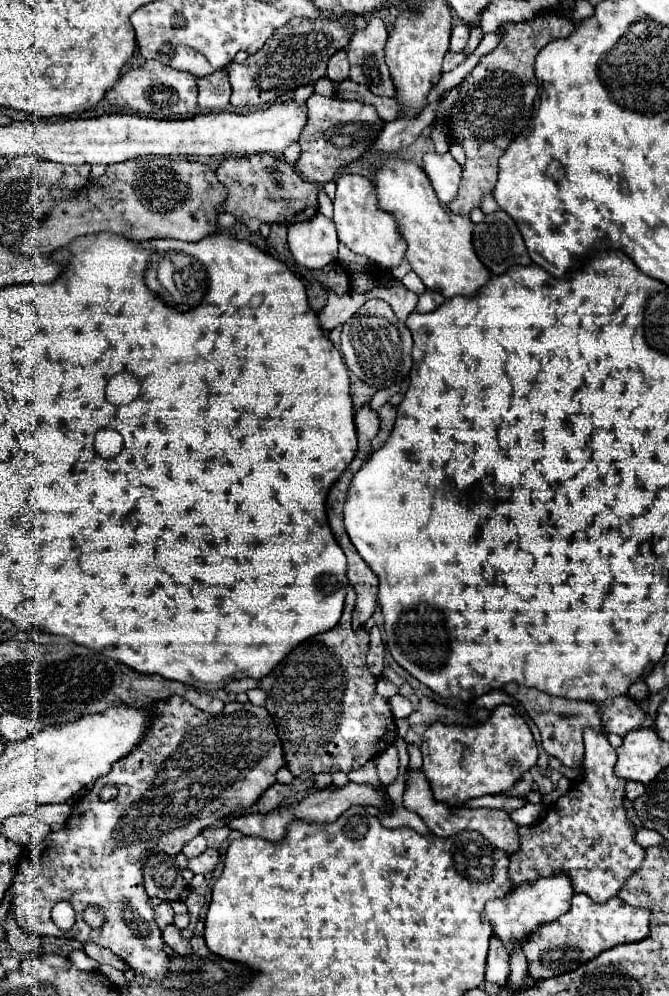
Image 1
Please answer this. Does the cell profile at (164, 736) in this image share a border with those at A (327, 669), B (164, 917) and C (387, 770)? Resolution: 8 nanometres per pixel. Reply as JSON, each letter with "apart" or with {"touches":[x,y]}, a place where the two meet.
{"A":{"touches":[277,733]},"B":{"touches":[154,919]},"C":"apart"}

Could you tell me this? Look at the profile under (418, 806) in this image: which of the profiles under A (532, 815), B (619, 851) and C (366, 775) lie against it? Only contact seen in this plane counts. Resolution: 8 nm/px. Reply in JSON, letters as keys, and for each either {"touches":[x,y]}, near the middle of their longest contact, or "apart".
{"A":{"touches":[513,821]},"B":{"touches":[518,842]},"C":"apart"}

